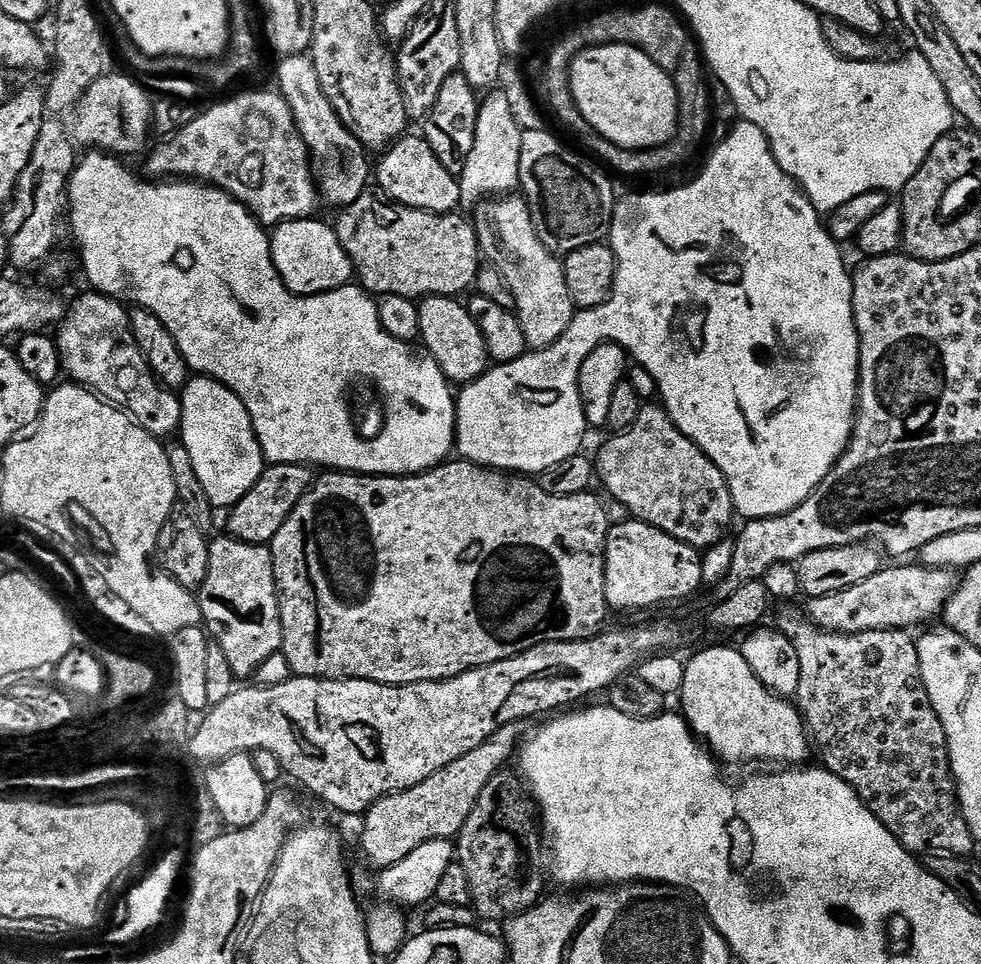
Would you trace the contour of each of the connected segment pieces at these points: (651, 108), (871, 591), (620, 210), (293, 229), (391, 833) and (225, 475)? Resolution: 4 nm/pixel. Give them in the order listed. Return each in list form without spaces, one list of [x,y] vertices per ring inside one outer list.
[[[597,44],[593,47],[585,48],[582,52],[577,52],[576,57],[572,59],[572,66],[568,70],[568,87],[572,90],[572,97],[576,103],[576,108],[579,110],[580,117],[583,118],[584,123],[590,125],[602,138],[614,142],[619,148],[653,150],[652,148],[658,147],[659,144],[667,145],[676,134],[676,126],[680,123],[680,103],[676,93],[676,81],[665,69],[659,68],[649,56],[642,54],[642,50],[638,50],[634,46],[626,46],[625,44]]]
[[[900,562],[897,568],[881,567],[874,578],[850,586],[838,594],[814,596],[807,601],[807,619],[827,632],[913,630],[943,611],[956,591],[957,577],[947,568],[925,568],[919,562]]]
[[[741,119],[739,123],[729,130],[728,137],[713,150],[712,157],[705,162],[704,169],[701,170],[700,177],[697,180],[692,180],[689,184],[682,185],[681,188],[672,188],[669,192],[632,192],[629,196],[621,195],[617,199],[616,209],[612,215],[612,230],[610,233],[612,253],[616,259],[616,277],[614,278],[614,286],[612,287],[610,298],[606,302],[602,302],[602,306],[577,311],[573,315],[566,334],[562,334],[562,338],[558,338],[558,342],[554,342],[545,348],[529,350],[514,362],[506,362],[505,364],[497,364],[489,367],[488,371],[484,372],[474,382],[463,385],[459,389],[458,395],[456,396],[456,442],[454,448],[463,459],[469,460],[472,464],[481,464],[484,468],[499,468],[513,474],[539,474],[542,470],[546,470],[550,466],[555,466],[558,462],[564,461],[565,458],[577,455],[583,449],[580,447],[584,444],[585,429],[583,427],[580,427],[581,429],[568,428],[568,396],[575,397],[577,395],[576,383],[578,382],[578,370],[582,370],[582,362],[586,362],[587,356],[590,355],[590,350],[594,350],[598,345],[620,344],[635,363],[637,360],[648,371],[649,378],[656,383],[656,388],[660,391],[661,396],[659,399],[662,401],[662,406],[670,414],[674,426],[678,426],[678,430],[682,430],[682,434],[686,434],[686,438],[694,441],[715,462],[718,470],[722,470],[722,474],[730,486],[732,507],[739,515],[740,512],[744,515],[743,519],[745,521],[786,515],[802,502],[806,502],[806,498],[810,498],[812,491],[824,481],[826,474],[830,474],[832,467],[840,460],[840,455],[848,449],[848,443],[852,440],[852,430],[856,427],[856,395],[858,394],[858,386],[860,385],[860,343],[858,342],[858,330],[856,329],[854,310],[852,309],[852,276],[850,275],[850,268],[848,272],[847,266],[844,265],[844,256],[840,253],[843,252],[841,245],[837,244],[836,239],[829,234],[825,221],[822,219],[821,212],[812,205],[810,198],[800,189],[799,184],[784,173],[782,166],[778,166],[778,162],[774,158],[774,154],[768,145],[768,139],[762,134],[762,130],[758,130],[758,126],[754,126],[749,120]]]
[[[320,218],[284,220],[271,229],[269,240],[274,266],[278,270],[282,282],[295,296],[317,296],[323,292],[347,288],[353,283],[352,263],[342,246],[342,242],[338,242],[338,234],[331,223],[323,224]]]
[[[520,724],[502,726],[490,734],[478,750],[462,754],[462,758],[430,774],[430,778],[418,786],[383,796],[374,802],[362,816],[364,829],[360,832],[360,848],[365,858],[376,870],[383,870],[394,866],[394,862],[402,862],[410,850],[418,850],[418,846],[426,842],[459,837],[462,826],[466,826],[466,818],[470,818],[470,810],[474,810],[474,802],[478,802],[478,794],[482,794],[496,773],[507,765],[504,763],[517,755],[522,744],[520,730]]]
[[[202,375],[184,385],[180,405],[182,422],[178,436],[194,462],[194,474],[198,474],[198,482],[202,482],[213,509],[231,510],[258,482],[266,467],[250,414],[227,386]]]

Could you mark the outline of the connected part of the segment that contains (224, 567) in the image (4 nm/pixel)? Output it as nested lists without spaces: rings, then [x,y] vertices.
[[[221,535],[221,540],[209,543],[210,566],[206,570],[206,582],[198,590],[200,614],[207,635],[222,648],[236,678],[255,677],[266,658],[281,651],[284,639],[280,625],[280,598],[276,591],[271,547],[263,544],[247,544]]]

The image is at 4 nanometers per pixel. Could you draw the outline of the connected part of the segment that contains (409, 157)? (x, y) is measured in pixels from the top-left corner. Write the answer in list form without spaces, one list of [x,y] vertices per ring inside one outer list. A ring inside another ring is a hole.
[[[405,134],[391,145],[383,153],[384,156],[380,160],[380,165],[375,165],[374,180],[378,185],[379,191],[388,199],[410,206],[414,210],[426,210],[427,212],[438,212],[441,214],[452,214],[461,207],[460,203],[460,182],[454,175],[450,174],[450,170],[446,170],[446,166],[442,166],[442,162],[438,162],[438,154],[434,154],[434,150],[428,144],[427,139],[423,135],[412,136],[413,134]]]

